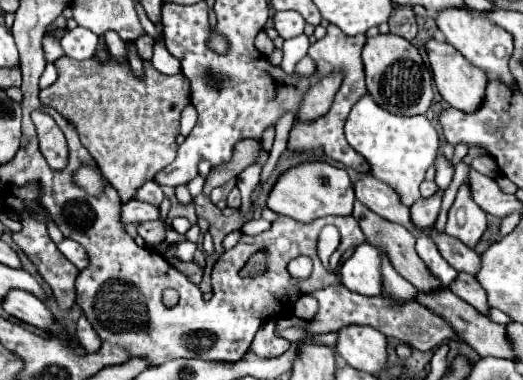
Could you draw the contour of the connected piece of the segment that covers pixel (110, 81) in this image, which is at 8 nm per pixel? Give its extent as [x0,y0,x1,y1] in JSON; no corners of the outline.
[41,51,189,201]

